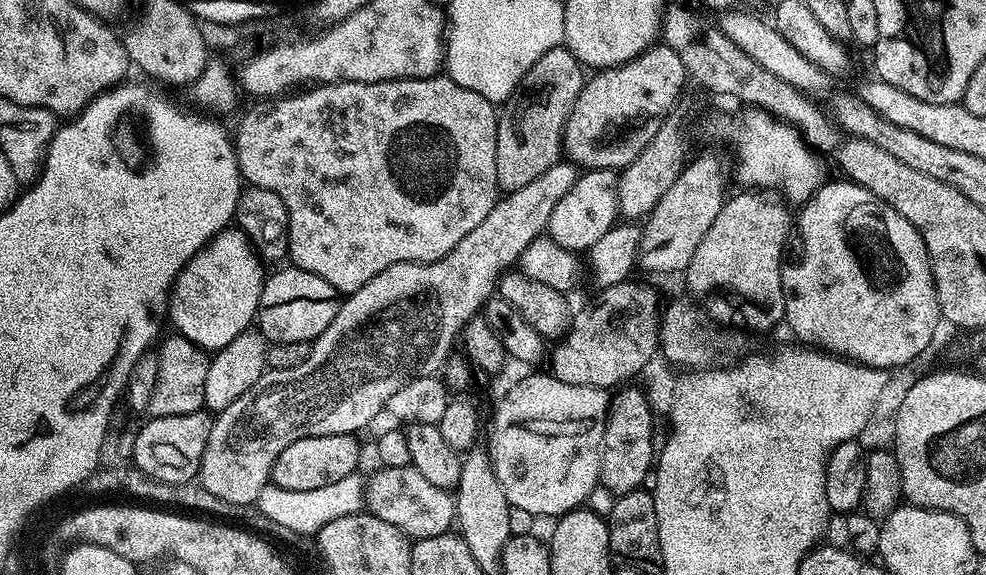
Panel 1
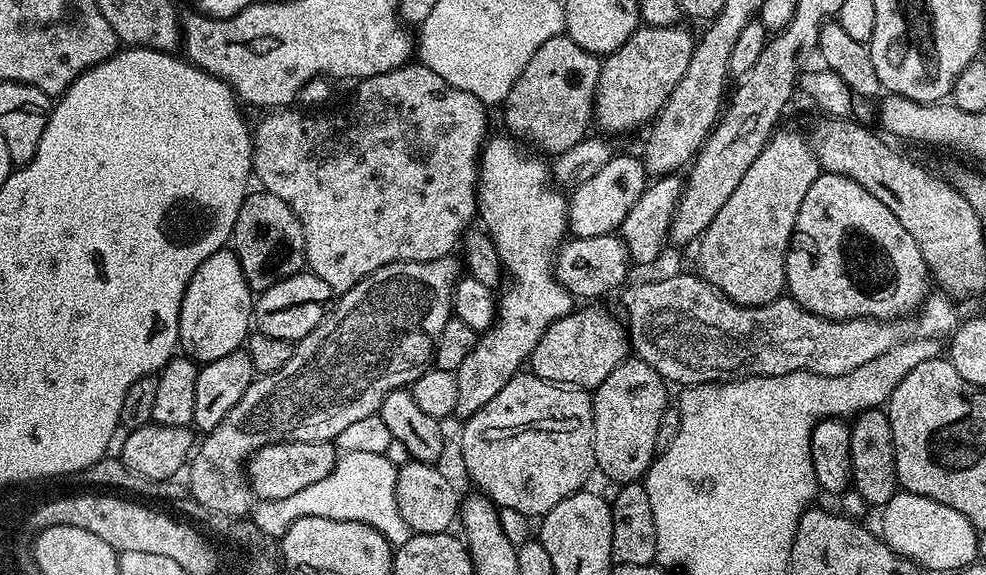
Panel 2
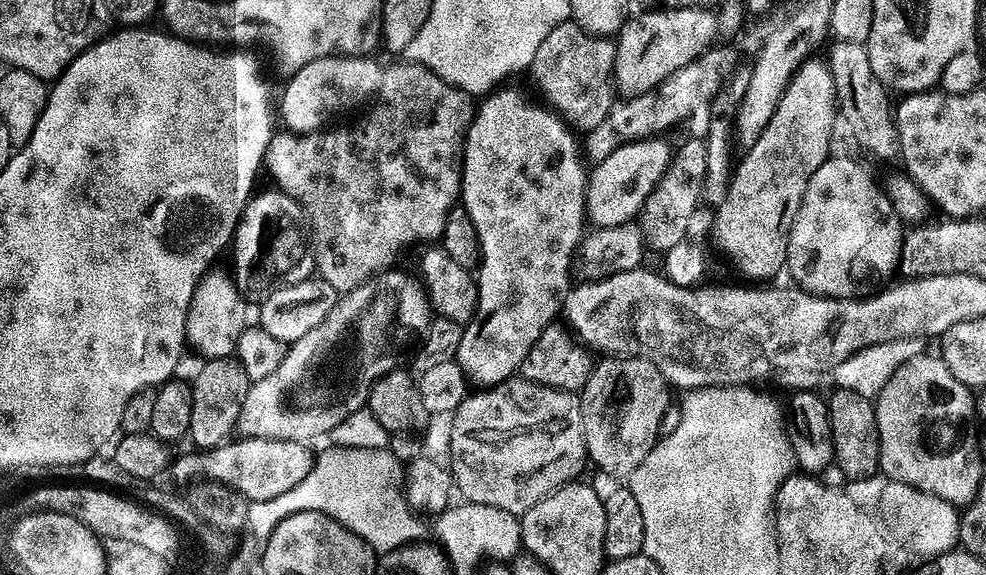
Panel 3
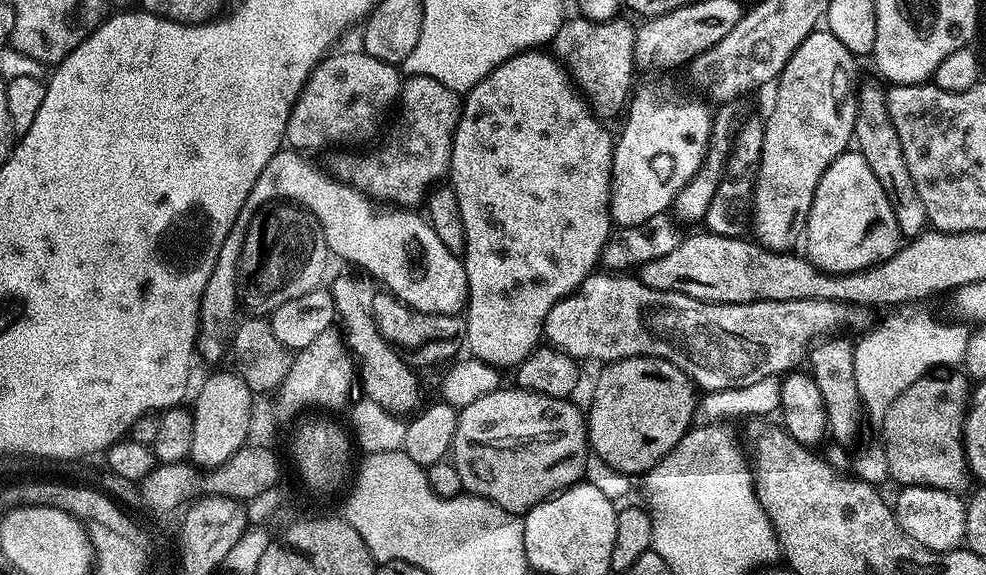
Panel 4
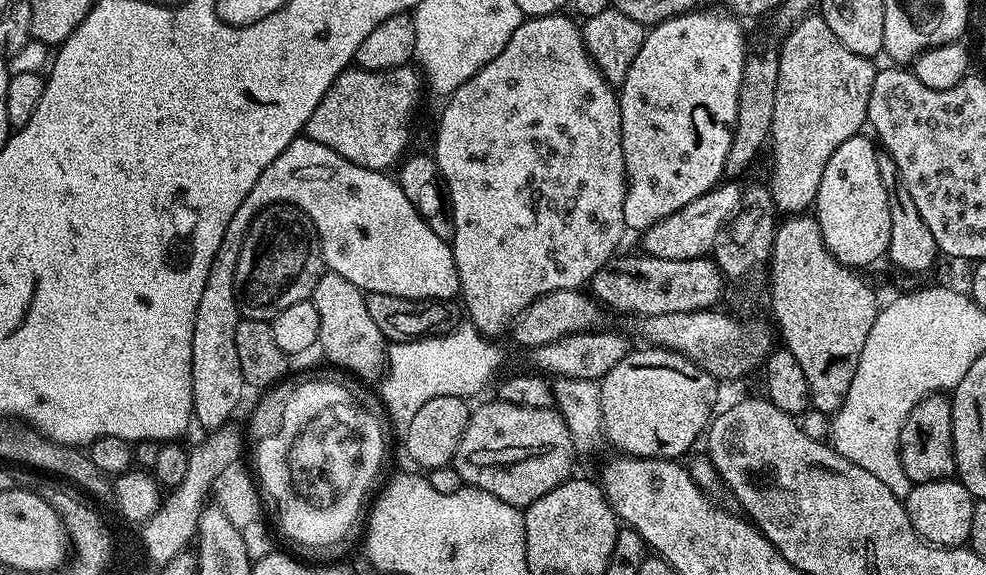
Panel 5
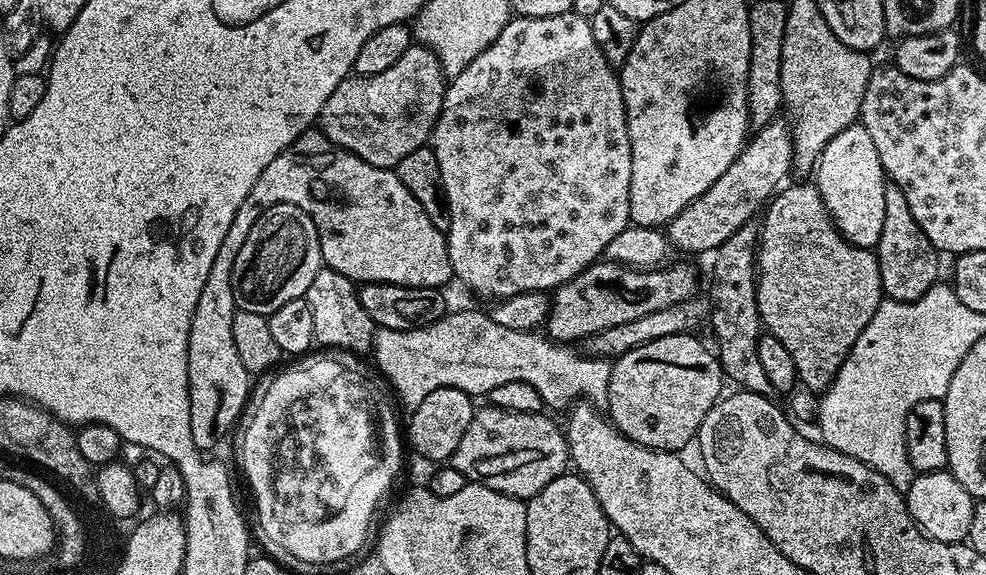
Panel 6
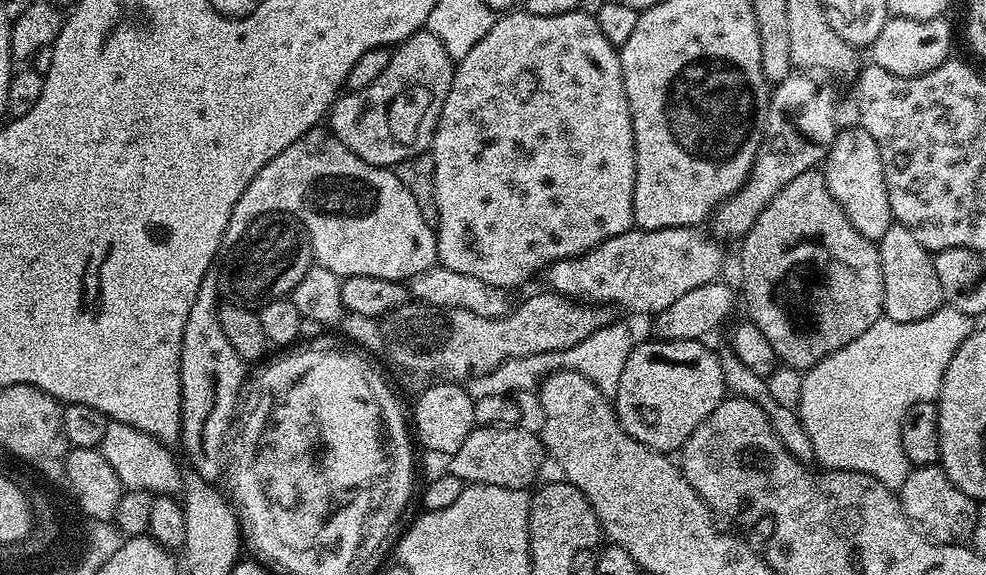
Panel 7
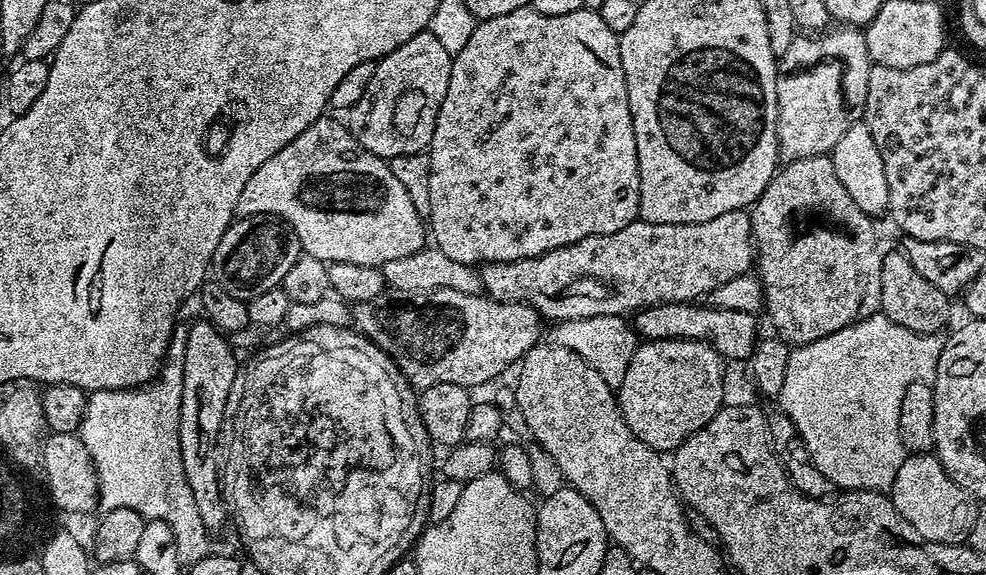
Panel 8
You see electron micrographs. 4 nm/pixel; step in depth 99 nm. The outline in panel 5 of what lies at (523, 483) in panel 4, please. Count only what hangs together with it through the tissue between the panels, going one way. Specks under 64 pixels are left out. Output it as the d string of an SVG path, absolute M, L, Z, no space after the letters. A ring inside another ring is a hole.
M499 398L493 401L493 404L484 404L471 413L457 446L454 466L465 485L492 492L502 498L502 502L523 510L573 475L572 456L577 455L577 450L572 445L572 435L566 422L555 407L527 408L508 404Z

